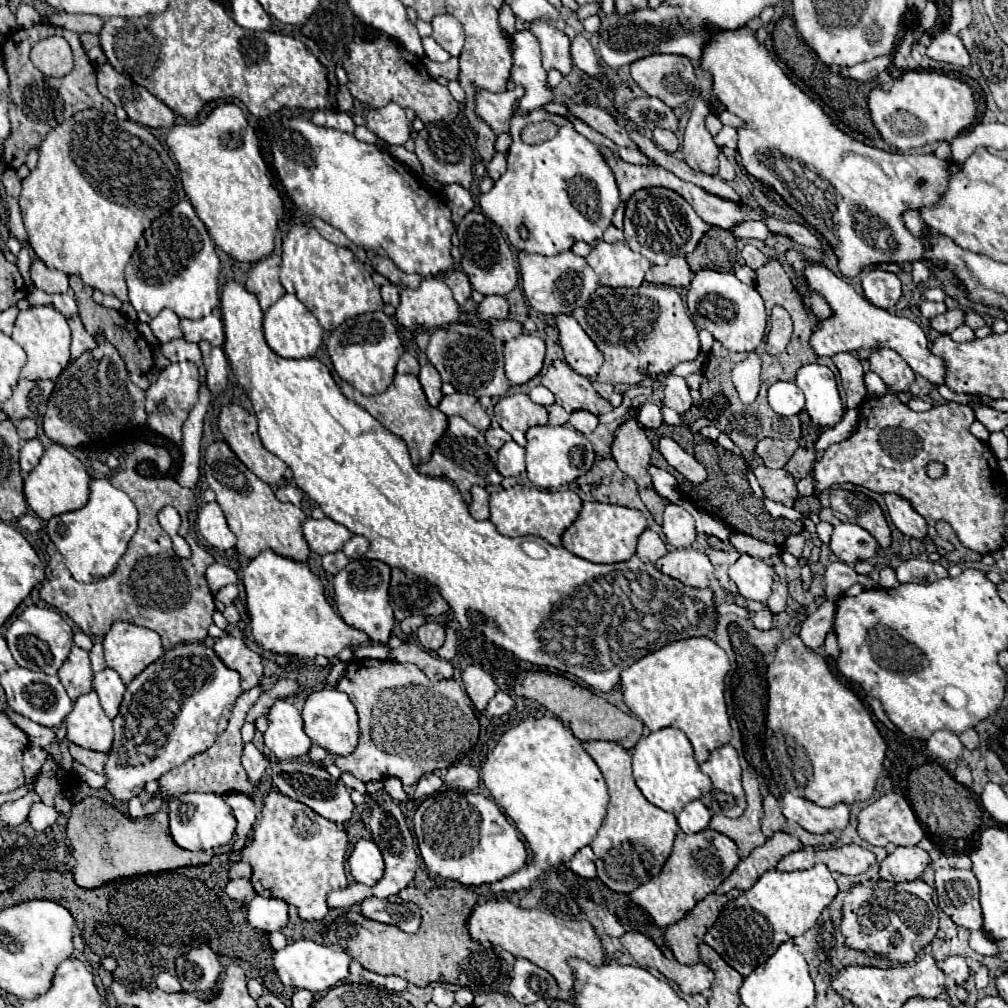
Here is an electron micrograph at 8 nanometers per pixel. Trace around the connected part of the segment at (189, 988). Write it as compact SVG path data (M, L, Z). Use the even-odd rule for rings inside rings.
M204 942L188 954L176 958L176 976L184 992L200 992L214 988L220 976L220 962L212 948Z

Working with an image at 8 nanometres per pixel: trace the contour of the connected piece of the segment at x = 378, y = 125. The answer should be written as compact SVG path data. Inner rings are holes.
M394 102L370 110L366 116L366 126L390 146L402 146L410 138L408 118L404 110Z

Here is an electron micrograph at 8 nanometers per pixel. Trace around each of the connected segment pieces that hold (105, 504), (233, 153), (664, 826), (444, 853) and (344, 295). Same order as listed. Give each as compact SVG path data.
M108 478L90 480L90 500L84 508L48 520L48 536L64 556L64 564L78 582L100 582L114 574L130 538L138 530L138 510L126 492L114 488Z
M236 104L216 106L208 114L208 118L200 124L172 126L166 144L180 166L182 188L190 204L194 206L198 218L208 228L216 246L238 262L258 262L266 258L274 250L274 232L276 232L278 220L284 216L284 204L268 178L268 168L266 168L266 162L262 160L258 138L254 130L248 126L242 110Z
M584 742L584 750L594 758L600 772L604 774L610 804L608 814L590 844L596 854L596 868L598 878L614 892L630 894L640 884L648 882L654 874L658 874L664 862L670 856L672 842L678 832L678 822L674 814L660 810L658 806L650 804L638 790L632 778L632 756L616 742Z
M444 790L428 796L414 814L414 834L426 868L464 886L502 880L520 870L528 856L516 828L506 820L500 808L490 798L472 792Z
M296 224L286 234L282 242L280 282L286 292L294 294L318 318L324 330L334 330L352 316L384 308L380 290L352 250L328 242L312 226Z

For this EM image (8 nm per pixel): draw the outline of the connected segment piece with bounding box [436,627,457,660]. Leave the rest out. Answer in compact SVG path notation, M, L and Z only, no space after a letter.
M446 627L446 642L444 642L444 646L440 648L440 650L436 650L436 654L440 656L440 658L446 658L446 660L452 660L454 656L456 656L456 642L457 637L454 636L454 630L450 627Z

